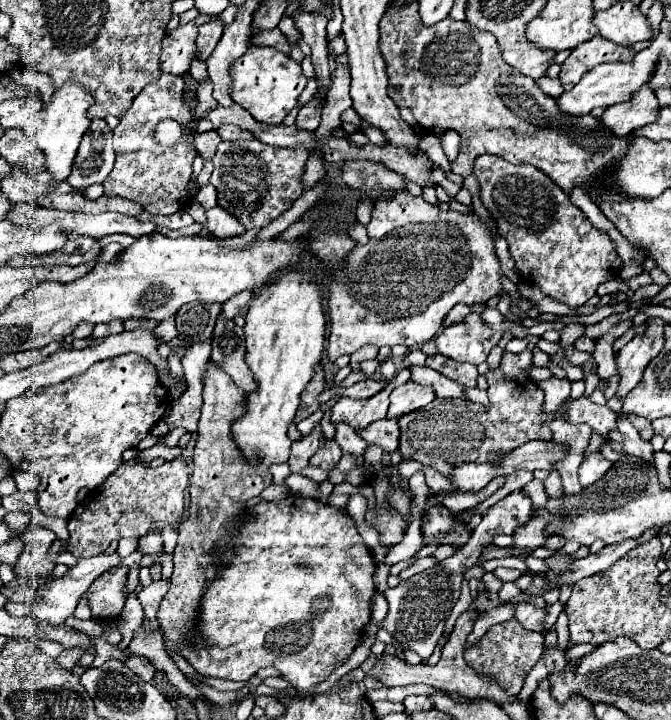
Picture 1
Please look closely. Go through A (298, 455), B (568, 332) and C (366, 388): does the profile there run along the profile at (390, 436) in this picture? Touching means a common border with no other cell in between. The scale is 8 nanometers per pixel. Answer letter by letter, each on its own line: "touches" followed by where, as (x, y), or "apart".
A: apart
B: apart
C: apart

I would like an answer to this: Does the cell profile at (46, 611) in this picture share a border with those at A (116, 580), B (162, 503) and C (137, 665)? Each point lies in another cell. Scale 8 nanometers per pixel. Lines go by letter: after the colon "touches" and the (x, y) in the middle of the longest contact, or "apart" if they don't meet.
A: touches (99, 576)
B: touches (91, 556)
C: apart

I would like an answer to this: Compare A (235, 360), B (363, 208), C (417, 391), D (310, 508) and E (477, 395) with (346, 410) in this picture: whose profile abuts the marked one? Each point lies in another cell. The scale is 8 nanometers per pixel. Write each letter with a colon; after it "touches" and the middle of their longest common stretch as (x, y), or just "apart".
A: apart
B: apart
C: touches (388, 405)
D: apart
E: apart

